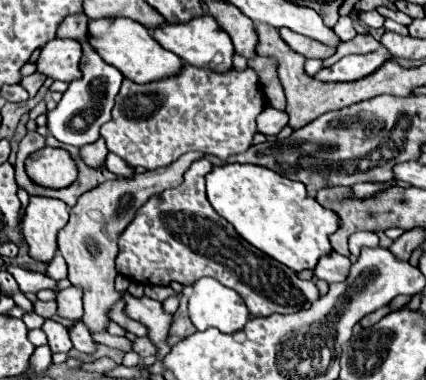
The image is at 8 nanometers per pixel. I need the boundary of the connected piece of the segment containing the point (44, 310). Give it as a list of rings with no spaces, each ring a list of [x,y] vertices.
[[[38,300],[38,302],[34,302],[34,312],[40,314],[42,318],[54,318],[54,320],[62,322],[66,328],[72,326],[70,320],[62,320],[62,318],[56,316],[56,302],[42,302],[42,300]]]

